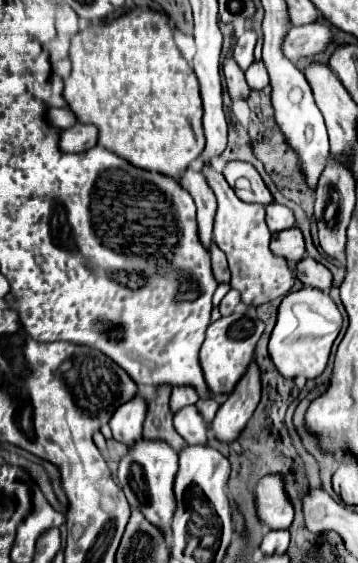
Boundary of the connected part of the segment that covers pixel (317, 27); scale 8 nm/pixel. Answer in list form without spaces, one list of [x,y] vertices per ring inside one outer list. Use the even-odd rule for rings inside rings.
[[[315,22],[313,26],[293,26],[285,38],[285,56],[291,62],[299,58],[315,56],[325,52],[325,48],[333,42],[333,32],[325,26]]]

